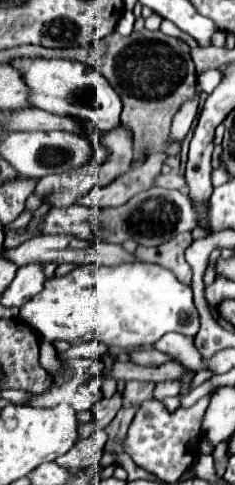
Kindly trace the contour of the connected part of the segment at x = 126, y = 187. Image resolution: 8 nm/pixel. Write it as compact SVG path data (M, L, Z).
M152 154L146 164L136 170L124 172L120 178L112 180L108 186L94 186L88 194L80 196L76 204L88 208L110 208L128 202L134 194L148 190L154 184L154 178L160 174L162 162L168 154Z

